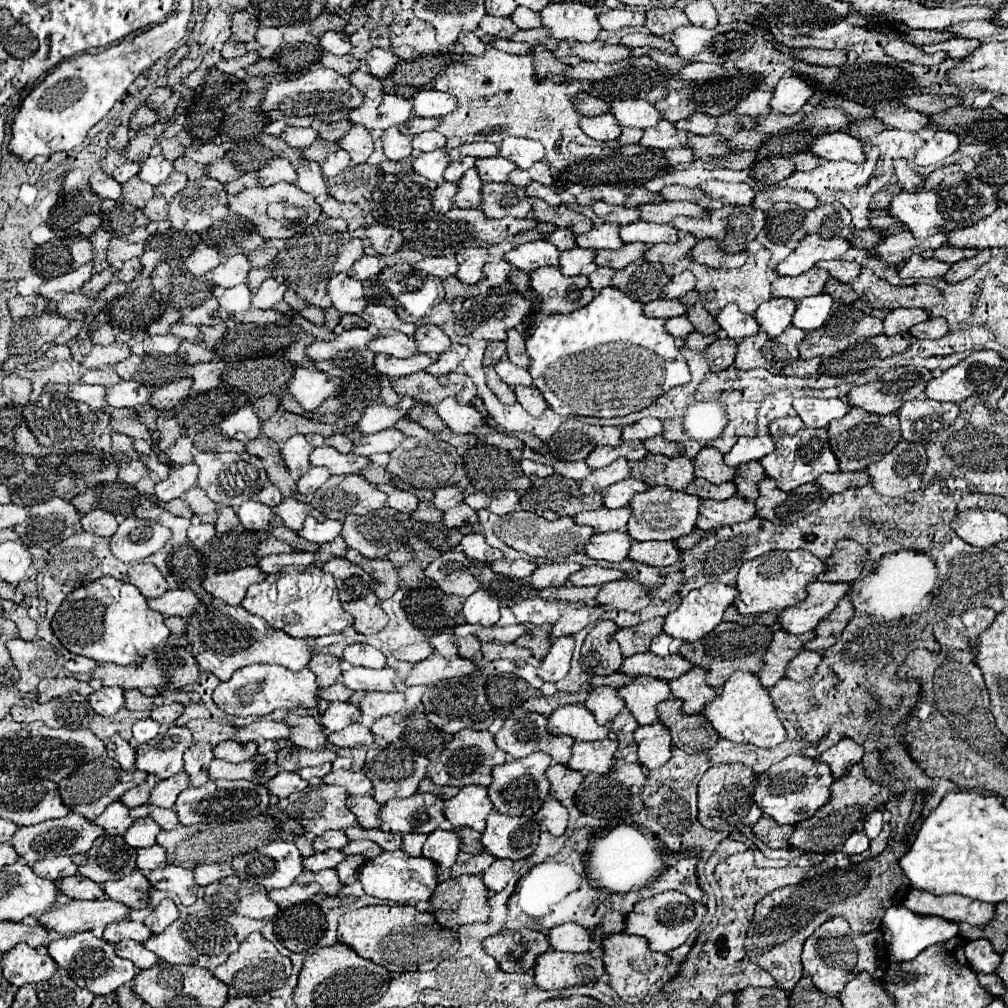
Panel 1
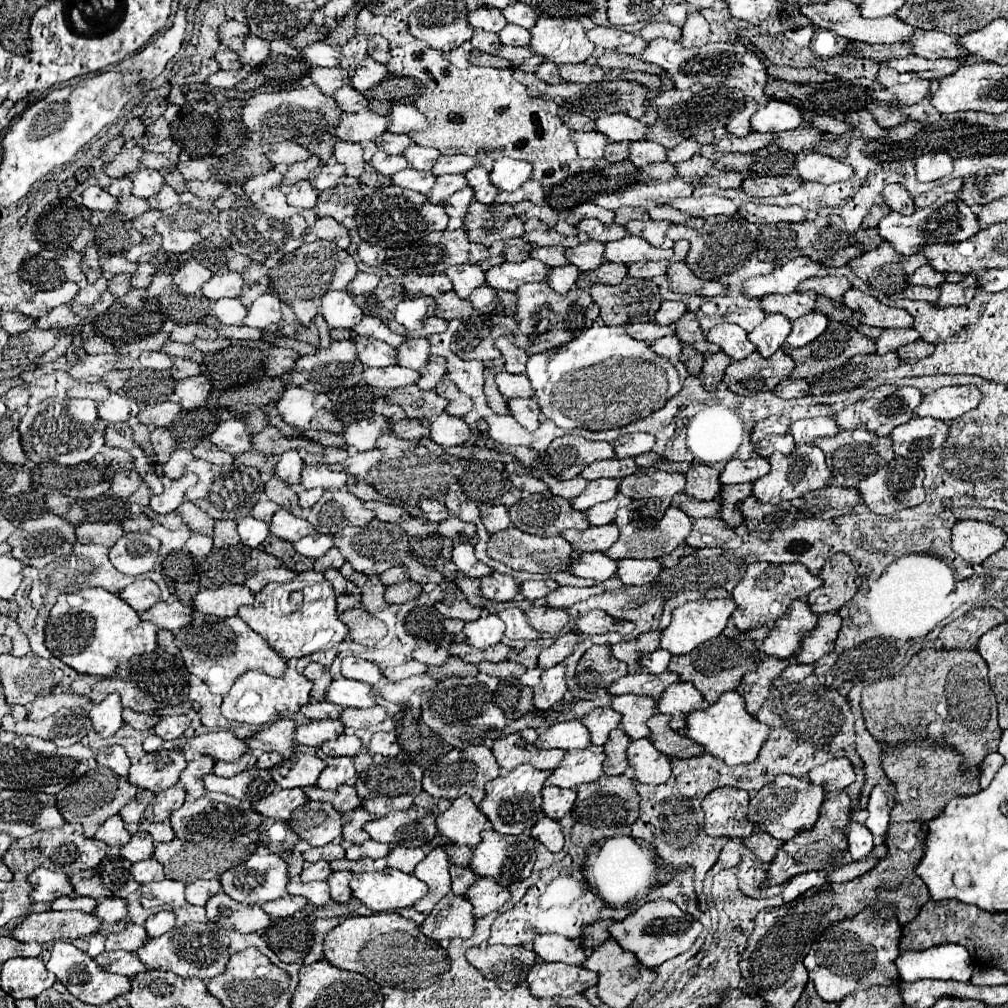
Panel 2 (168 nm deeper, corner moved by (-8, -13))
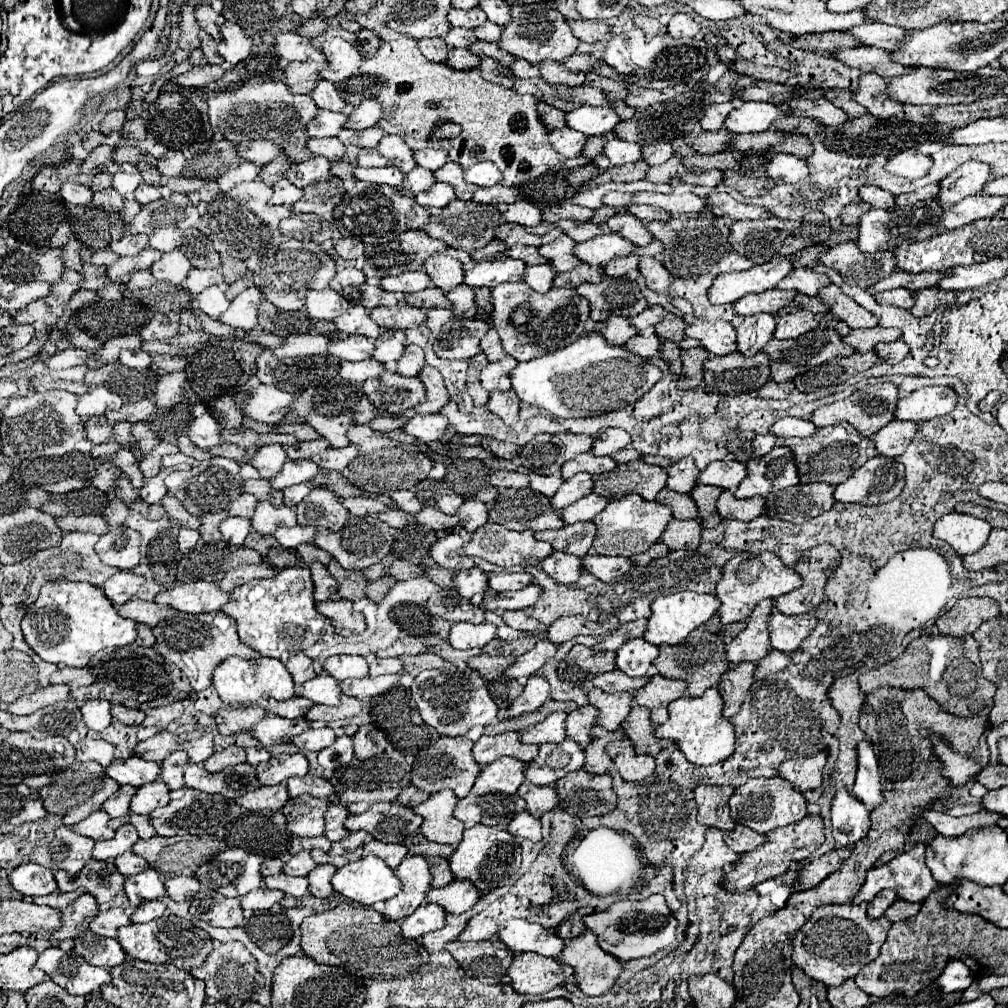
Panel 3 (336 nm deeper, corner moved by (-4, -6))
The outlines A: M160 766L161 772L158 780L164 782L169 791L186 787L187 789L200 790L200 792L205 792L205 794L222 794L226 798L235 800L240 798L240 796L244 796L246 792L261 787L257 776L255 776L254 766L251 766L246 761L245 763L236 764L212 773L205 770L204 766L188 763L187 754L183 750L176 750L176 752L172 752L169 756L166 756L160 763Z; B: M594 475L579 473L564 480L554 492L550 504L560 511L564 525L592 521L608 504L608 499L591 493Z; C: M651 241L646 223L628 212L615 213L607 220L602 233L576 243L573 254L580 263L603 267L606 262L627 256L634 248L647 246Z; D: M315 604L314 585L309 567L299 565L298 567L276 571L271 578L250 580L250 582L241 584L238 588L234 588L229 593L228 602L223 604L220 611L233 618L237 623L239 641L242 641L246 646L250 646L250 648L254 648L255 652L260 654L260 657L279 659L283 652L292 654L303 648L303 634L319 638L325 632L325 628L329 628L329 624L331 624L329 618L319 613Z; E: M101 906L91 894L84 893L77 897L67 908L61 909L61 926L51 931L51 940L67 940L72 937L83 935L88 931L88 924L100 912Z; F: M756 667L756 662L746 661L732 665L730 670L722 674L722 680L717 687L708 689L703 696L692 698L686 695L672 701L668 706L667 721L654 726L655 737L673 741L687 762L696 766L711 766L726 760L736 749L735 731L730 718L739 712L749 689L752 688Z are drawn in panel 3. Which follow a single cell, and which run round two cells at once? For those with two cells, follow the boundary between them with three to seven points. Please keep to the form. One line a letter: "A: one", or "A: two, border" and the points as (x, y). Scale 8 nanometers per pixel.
A: two, border (188, 763), (182, 769), (185, 786)
B: two, border (590, 493), (582, 495), (560, 511)
C: two, border (605, 228), (621, 235), (635, 247)
D: one
E: one
F: two, border (717, 687), (716, 689), (723, 701), (721, 713), (729, 719)

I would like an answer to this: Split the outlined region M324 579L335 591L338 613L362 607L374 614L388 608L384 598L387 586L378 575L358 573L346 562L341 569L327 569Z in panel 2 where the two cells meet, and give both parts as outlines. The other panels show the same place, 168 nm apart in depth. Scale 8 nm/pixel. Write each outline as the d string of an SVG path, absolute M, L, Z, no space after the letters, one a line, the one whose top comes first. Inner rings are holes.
M348 562L344 563L338 571L343 577L350 579L350 582L360 587L363 594L362 608L366 611L374 614L388 608L384 598L387 586L383 584L380 576L358 573Z
M327 569L324 579L331 583L336 595L336 608L338 613L362 607L363 594L360 587L343 577L338 569Z

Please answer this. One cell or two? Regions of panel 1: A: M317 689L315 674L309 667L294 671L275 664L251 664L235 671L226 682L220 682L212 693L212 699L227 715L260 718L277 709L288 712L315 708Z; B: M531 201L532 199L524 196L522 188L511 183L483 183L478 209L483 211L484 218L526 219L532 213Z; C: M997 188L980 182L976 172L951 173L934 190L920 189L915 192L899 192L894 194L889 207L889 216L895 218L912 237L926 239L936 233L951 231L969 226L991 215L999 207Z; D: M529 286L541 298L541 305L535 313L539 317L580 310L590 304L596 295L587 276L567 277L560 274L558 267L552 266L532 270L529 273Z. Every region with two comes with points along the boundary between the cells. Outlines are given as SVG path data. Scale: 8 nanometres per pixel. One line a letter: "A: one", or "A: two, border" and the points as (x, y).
A: one
B: one
C: one
D: one

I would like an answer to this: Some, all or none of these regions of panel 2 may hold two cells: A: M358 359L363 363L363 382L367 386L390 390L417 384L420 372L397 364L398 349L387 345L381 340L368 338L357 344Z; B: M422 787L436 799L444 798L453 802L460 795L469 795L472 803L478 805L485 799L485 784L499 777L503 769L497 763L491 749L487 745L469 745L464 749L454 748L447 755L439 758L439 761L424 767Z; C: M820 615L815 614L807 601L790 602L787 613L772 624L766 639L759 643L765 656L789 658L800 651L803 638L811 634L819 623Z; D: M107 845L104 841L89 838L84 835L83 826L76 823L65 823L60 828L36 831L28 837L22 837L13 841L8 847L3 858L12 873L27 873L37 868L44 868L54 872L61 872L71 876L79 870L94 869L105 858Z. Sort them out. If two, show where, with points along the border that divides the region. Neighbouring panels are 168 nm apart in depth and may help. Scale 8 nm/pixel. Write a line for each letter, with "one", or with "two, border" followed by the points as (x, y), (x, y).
A: two, border (396, 364), (382, 367), (367, 367), (365, 369)
B: one
C: one
D: one

